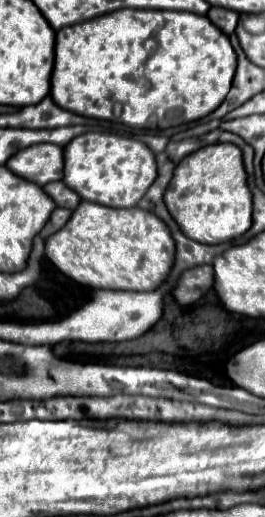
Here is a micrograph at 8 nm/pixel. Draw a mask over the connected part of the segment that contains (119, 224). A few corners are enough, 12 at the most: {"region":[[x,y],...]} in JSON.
{"region":[[83,200],[45,244],[89,288],[155,290],[167,224]]}

